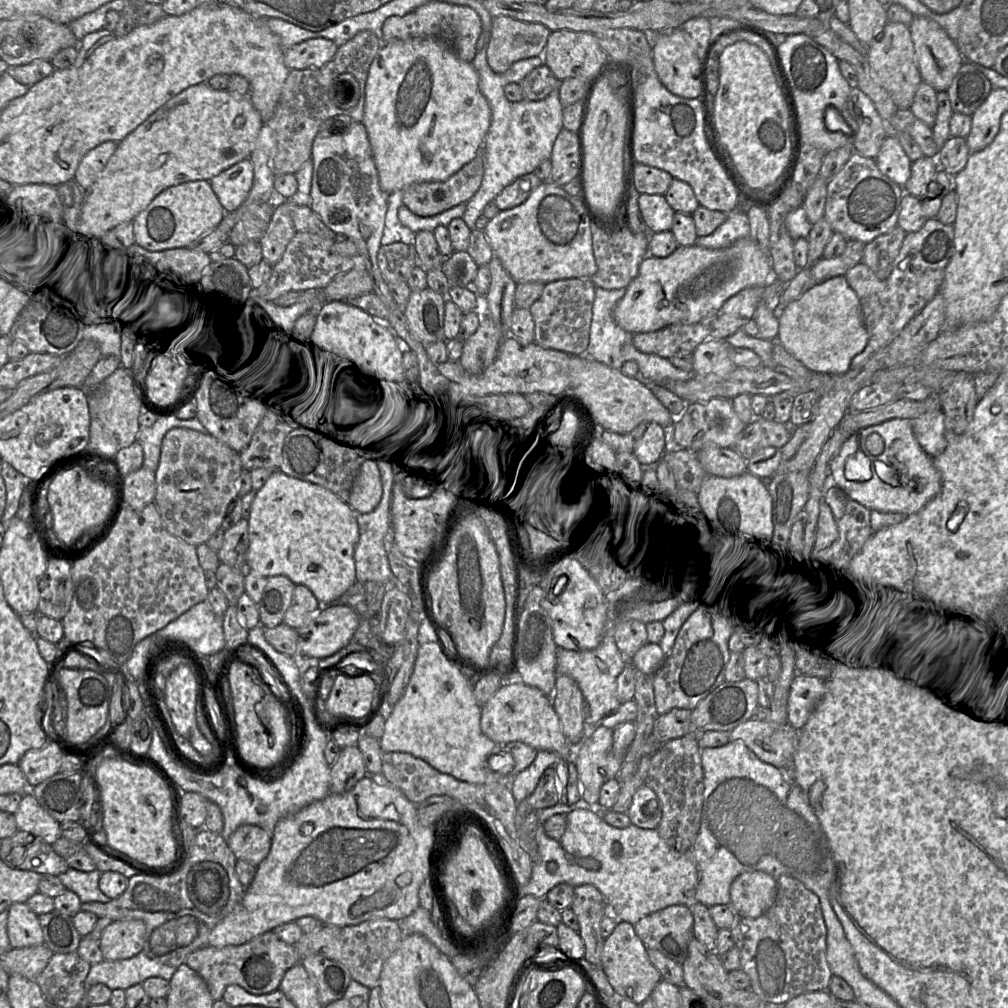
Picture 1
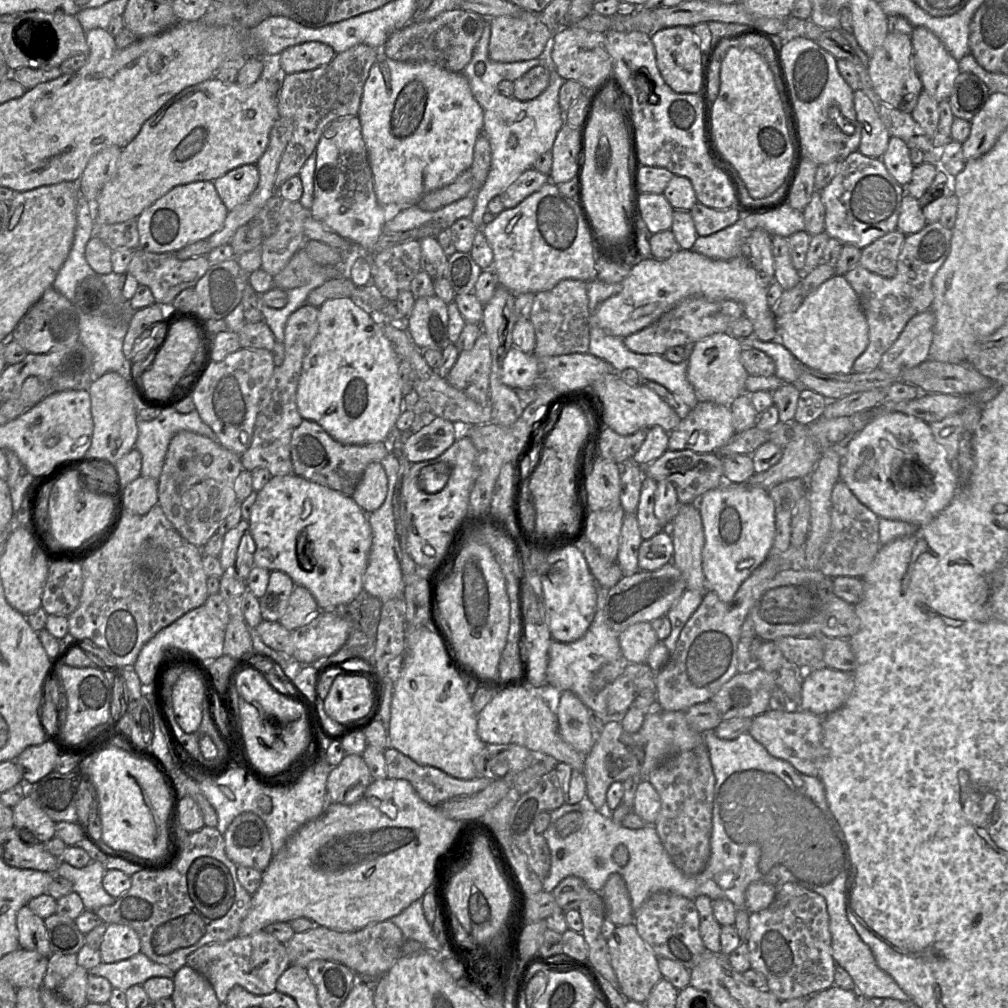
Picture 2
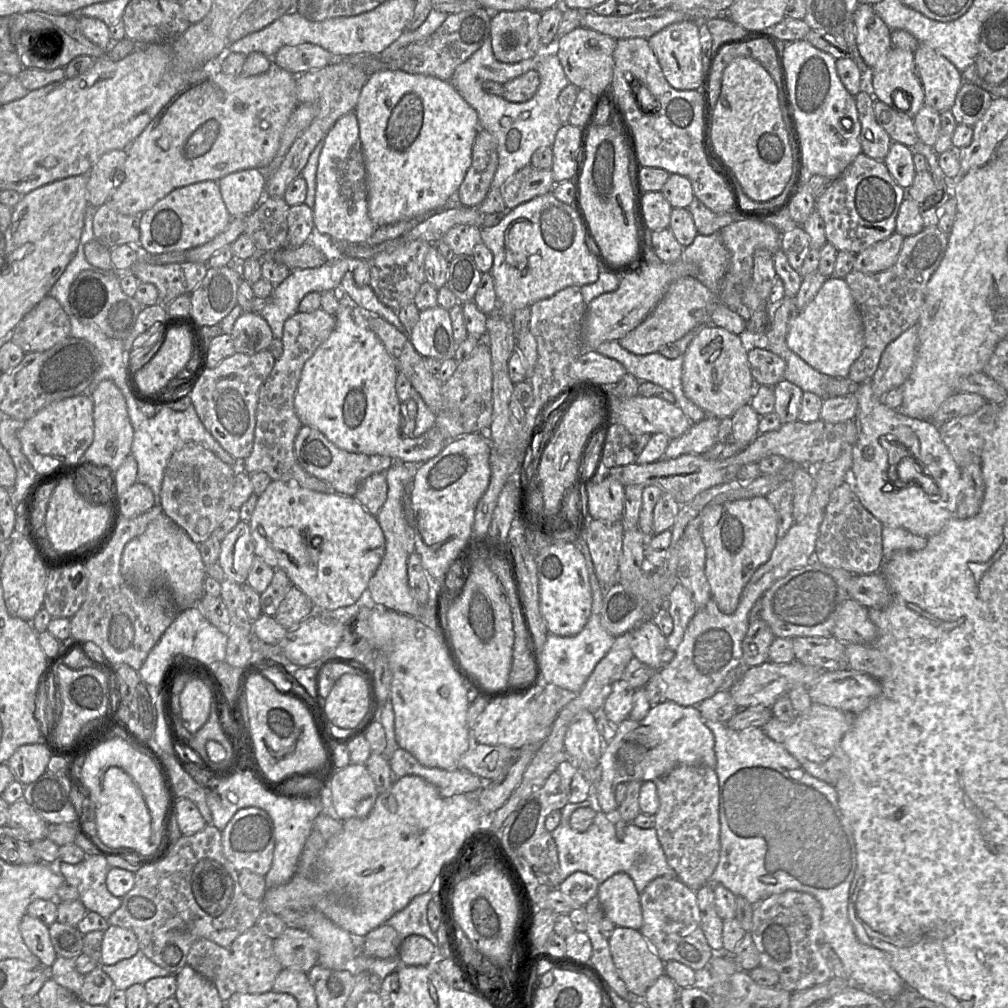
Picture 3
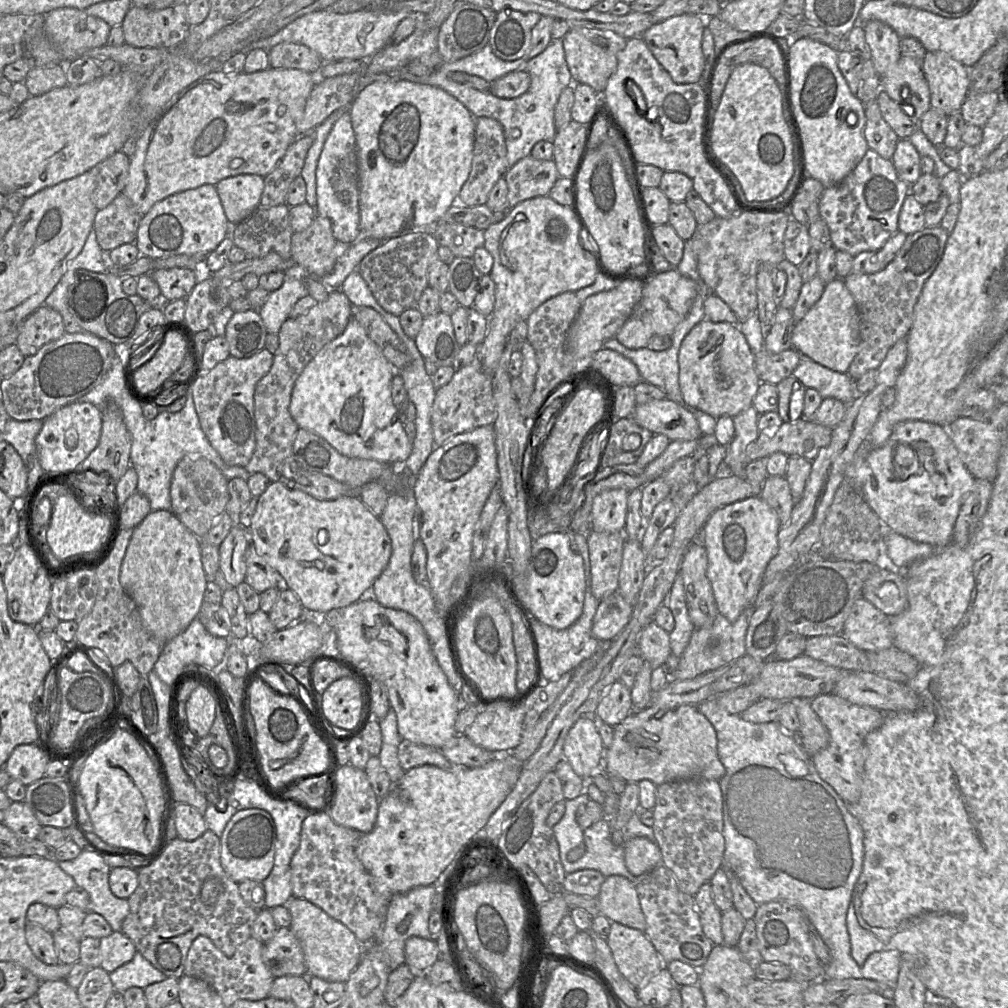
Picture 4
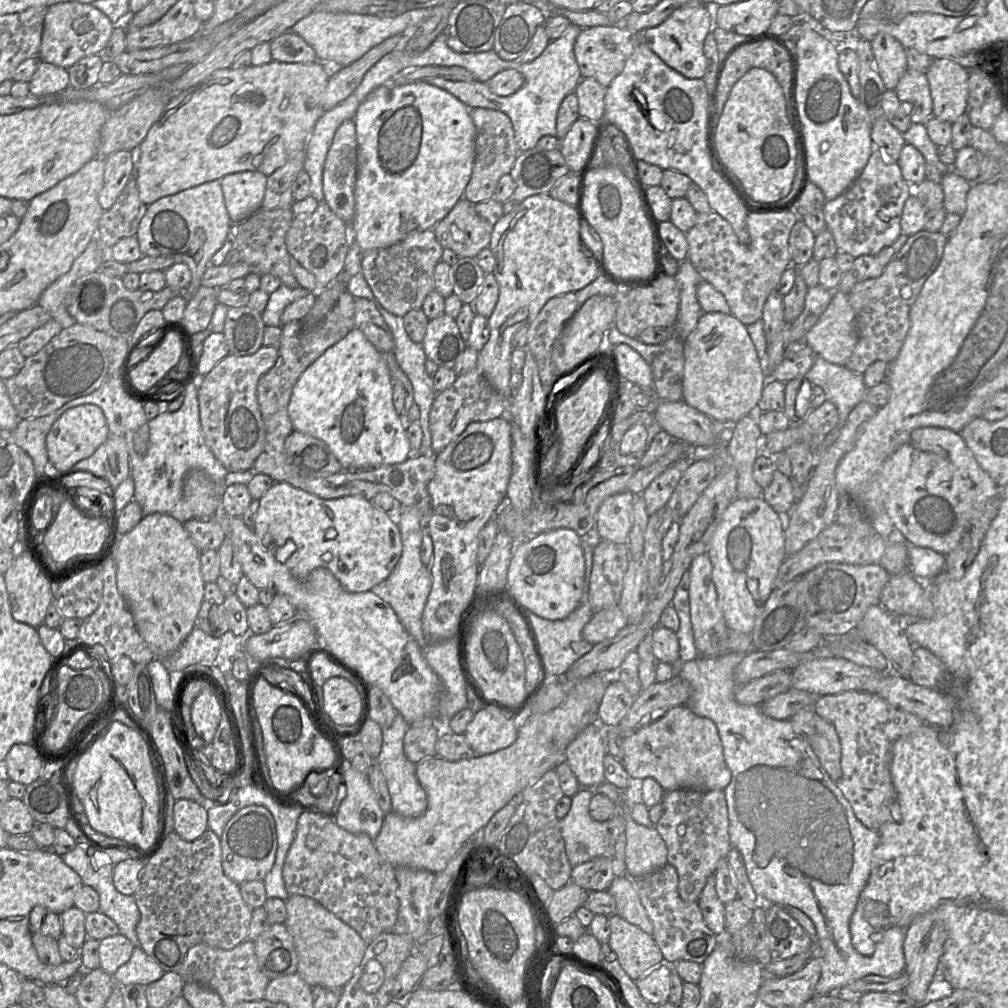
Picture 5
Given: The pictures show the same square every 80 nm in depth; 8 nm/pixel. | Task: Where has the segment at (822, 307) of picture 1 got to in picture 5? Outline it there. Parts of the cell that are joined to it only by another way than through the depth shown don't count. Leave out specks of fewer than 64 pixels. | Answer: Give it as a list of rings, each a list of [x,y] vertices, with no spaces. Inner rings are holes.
[[[834,290],[828,307],[806,333],[803,342],[818,357],[846,366],[857,341],[856,319],[849,295]]]

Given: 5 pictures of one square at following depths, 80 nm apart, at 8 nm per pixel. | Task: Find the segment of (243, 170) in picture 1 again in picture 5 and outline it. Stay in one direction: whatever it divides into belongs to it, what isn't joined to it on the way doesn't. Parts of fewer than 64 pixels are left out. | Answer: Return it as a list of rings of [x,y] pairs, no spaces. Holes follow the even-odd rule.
[[[242,171],[221,179],[225,206],[233,224],[243,222],[262,208],[267,178],[261,172]]]

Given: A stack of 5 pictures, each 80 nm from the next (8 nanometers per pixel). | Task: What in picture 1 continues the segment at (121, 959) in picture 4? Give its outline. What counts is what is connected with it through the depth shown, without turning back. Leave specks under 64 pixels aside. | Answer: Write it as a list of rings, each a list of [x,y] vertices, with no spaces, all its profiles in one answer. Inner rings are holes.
[[[142,920],[113,921],[103,932],[99,944],[105,960],[131,958],[143,951],[146,926]]]

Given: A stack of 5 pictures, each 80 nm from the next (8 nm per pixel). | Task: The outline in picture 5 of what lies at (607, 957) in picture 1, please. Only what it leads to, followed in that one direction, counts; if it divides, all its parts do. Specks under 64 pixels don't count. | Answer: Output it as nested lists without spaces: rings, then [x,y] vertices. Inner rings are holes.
[[[617,914],[608,916],[608,944],[615,952],[622,969],[634,981],[664,962],[662,952],[652,935],[629,923]]]

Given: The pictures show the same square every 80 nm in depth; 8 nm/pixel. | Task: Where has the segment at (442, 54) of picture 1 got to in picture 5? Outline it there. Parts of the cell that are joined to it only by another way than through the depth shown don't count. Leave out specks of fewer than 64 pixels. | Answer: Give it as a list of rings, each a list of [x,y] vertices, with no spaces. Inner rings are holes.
[[[418,81],[415,83],[406,84],[402,86],[393,86],[393,85],[383,84],[377,87],[375,90],[373,90],[365,98],[365,100],[360,104],[353,119],[356,126],[356,137],[357,137],[357,177],[356,177],[356,183],[355,183],[355,189],[354,189],[355,216],[352,223],[349,225],[349,228],[351,231],[351,237],[358,244],[358,246],[360,247],[363,253],[367,253],[375,249],[387,248],[389,246],[392,246],[402,241],[412,231],[433,229],[436,224],[438,224],[443,218],[447,216],[447,214],[452,210],[452,208],[456,205],[456,203],[461,198],[463,198],[465,188],[471,179],[472,170],[473,170],[473,166],[475,162],[475,156],[476,156],[476,127],[470,115],[470,108],[475,108],[475,107],[467,106],[465,103],[463,103],[461,100],[459,100],[457,97],[455,97],[453,94],[449,93],[448,91],[441,89],[439,87],[436,87],[425,81]]]

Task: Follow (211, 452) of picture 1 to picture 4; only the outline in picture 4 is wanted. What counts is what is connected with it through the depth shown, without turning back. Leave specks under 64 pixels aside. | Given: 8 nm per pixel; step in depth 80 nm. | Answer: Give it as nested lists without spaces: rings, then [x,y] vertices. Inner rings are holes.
[[[185,456],[177,464],[170,487],[171,511],[199,539],[204,538],[216,520],[226,511],[229,480],[209,460]]]

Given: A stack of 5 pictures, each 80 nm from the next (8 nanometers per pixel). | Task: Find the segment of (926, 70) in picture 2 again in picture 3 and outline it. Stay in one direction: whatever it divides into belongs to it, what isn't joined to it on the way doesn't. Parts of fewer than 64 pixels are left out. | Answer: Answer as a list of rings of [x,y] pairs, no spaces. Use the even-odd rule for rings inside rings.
[[[925,44],[914,52],[914,62],[922,83],[925,104],[939,113],[951,110],[964,81],[962,73],[946,57]]]

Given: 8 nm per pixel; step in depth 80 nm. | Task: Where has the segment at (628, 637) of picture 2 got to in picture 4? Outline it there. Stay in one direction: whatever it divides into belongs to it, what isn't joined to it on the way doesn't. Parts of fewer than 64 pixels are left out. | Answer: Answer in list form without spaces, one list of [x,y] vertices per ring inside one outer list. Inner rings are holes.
[[[652,621],[639,635],[637,653],[653,670],[663,666],[672,654],[670,633]]]

